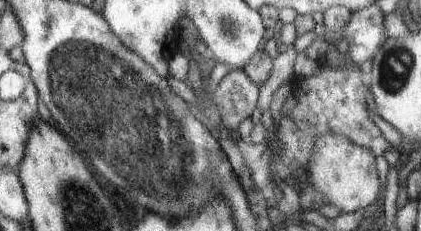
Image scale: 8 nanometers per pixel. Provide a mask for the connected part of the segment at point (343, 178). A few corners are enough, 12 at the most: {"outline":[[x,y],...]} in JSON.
{"outline":[[324,133],[308,179],[330,205],[362,211],[381,190],[370,149]]}

